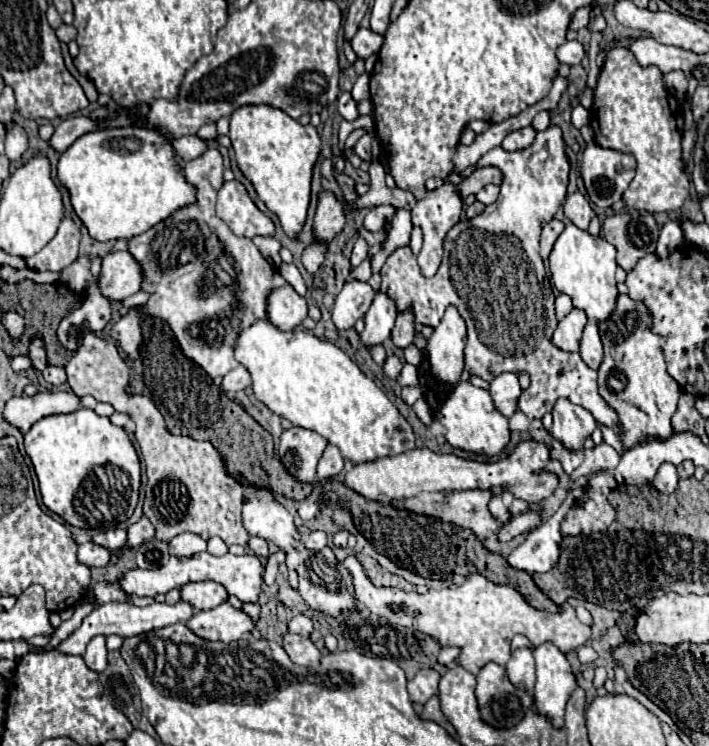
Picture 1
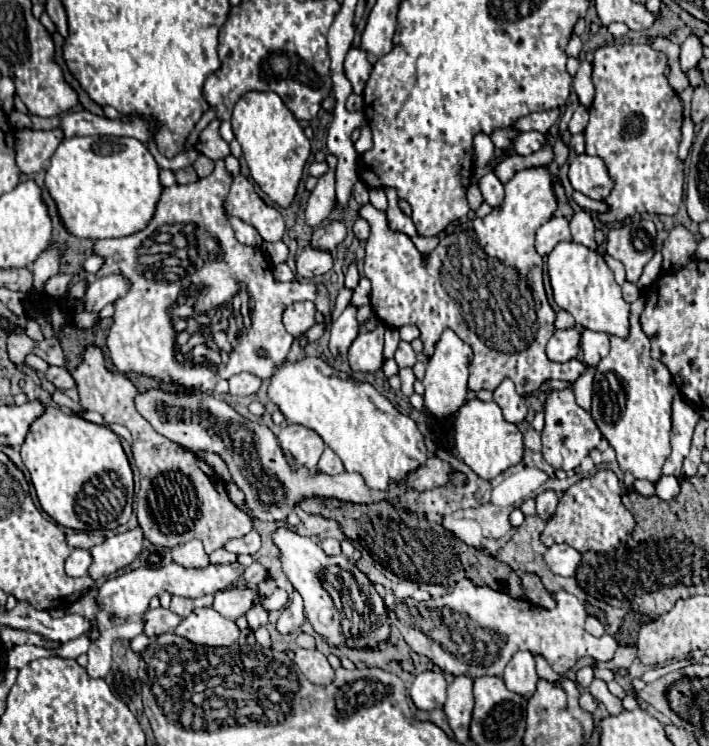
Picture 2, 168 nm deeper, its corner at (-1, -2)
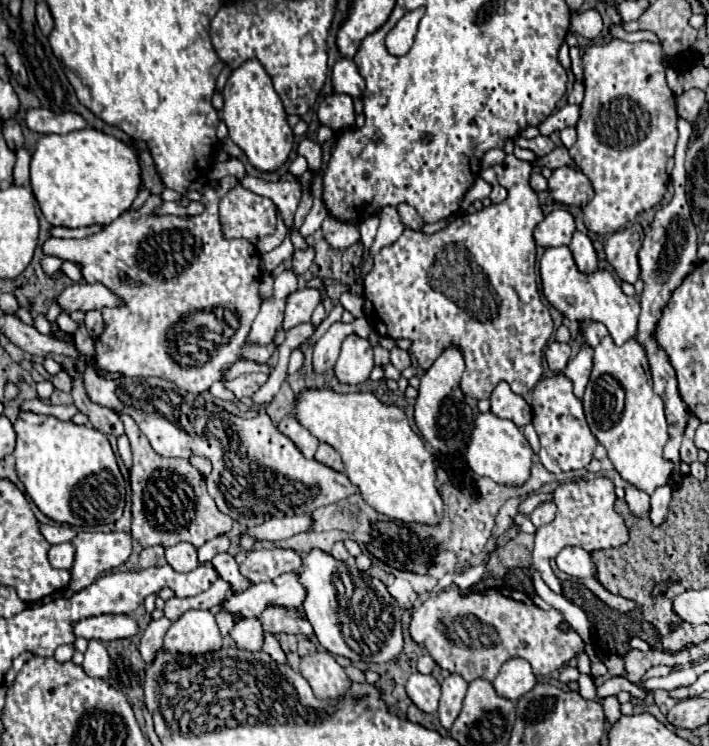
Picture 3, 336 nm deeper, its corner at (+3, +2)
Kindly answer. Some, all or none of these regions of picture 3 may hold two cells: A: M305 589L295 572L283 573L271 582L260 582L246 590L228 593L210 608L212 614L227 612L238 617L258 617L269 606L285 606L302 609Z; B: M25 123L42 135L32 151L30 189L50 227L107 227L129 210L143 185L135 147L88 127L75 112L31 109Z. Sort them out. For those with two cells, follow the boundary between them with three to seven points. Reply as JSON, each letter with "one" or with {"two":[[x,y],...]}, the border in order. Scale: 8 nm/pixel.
{"A":"one","B":{"two":[[88,127],[63,134],[47,133],[42,135]]}}

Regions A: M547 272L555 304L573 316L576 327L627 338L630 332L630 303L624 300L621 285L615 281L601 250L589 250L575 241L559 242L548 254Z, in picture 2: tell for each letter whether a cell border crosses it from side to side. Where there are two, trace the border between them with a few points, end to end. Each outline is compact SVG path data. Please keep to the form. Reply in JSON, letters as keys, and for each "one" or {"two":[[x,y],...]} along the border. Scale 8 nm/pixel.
{"A":"one"}

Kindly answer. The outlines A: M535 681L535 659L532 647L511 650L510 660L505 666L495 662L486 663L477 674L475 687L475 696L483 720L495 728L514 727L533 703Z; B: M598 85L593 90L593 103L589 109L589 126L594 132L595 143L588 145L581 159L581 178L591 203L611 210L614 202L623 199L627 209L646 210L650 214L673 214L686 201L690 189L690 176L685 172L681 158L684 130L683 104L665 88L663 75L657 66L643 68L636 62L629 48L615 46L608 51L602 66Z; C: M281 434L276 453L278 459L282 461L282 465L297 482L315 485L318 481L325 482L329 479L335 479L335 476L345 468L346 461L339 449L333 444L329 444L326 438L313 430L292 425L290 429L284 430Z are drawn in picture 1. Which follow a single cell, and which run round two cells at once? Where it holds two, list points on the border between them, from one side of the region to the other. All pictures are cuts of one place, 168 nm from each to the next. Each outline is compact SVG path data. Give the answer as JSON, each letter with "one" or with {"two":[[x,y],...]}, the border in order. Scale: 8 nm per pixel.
{"A":{"two":[[505,666],[507,677],[518,688],[526,689],[531,694]]},"B":{"two":[[595,143],[626,151],[634,157],[634,175],[622,194],[623,198]]},"C":{"two":[[328,443],[323,449],[316,467],[316,476],[319,480]]}}

